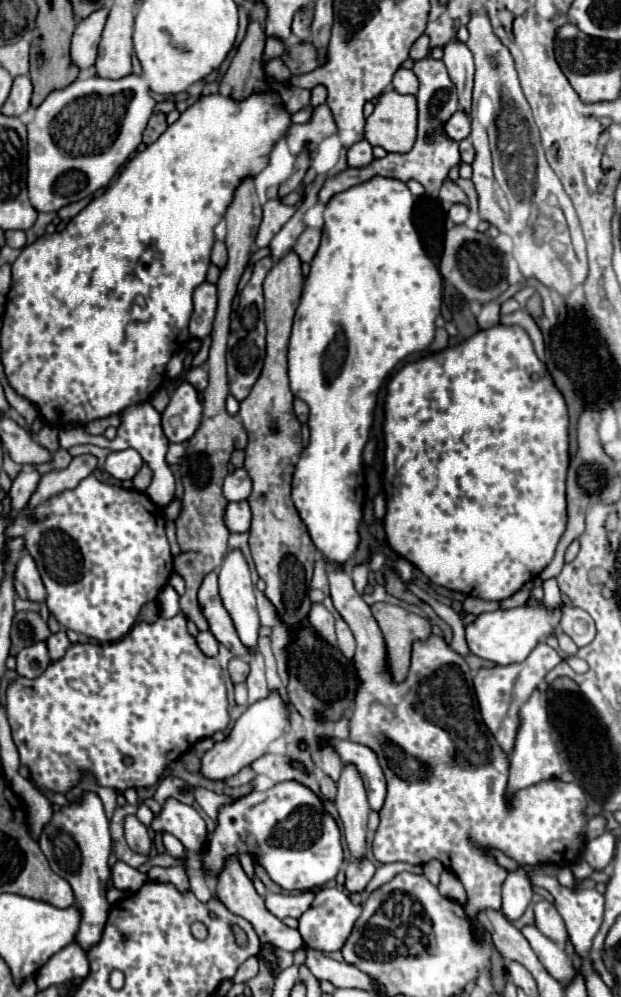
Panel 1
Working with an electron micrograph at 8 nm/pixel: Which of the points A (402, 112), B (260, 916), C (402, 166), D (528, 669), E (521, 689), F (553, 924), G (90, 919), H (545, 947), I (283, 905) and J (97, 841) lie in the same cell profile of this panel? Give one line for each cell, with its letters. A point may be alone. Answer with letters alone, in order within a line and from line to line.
A
B
C
D E
F
G J
H
I

